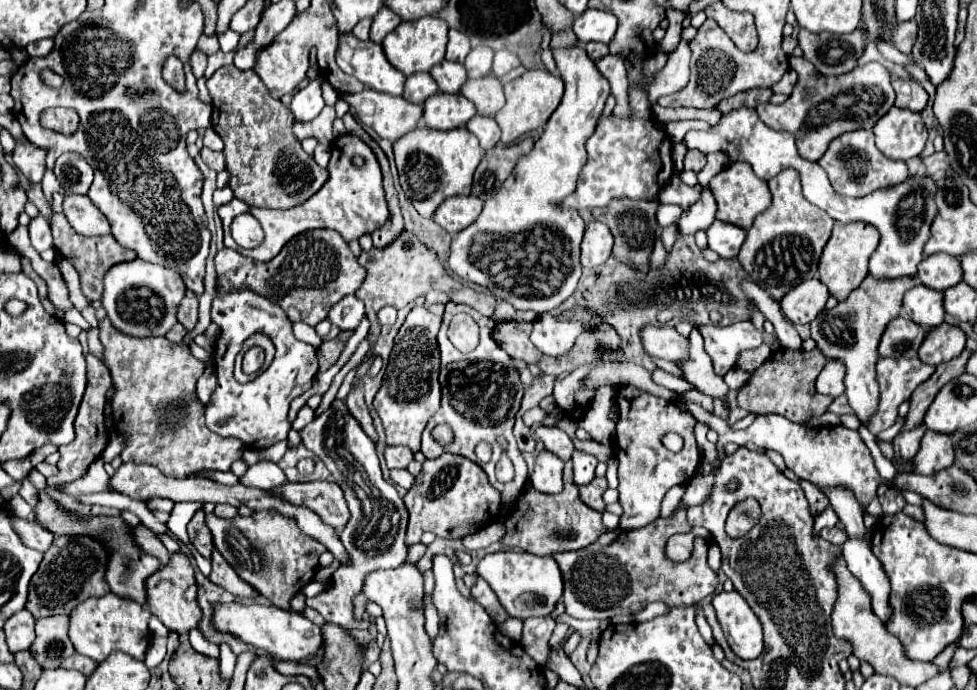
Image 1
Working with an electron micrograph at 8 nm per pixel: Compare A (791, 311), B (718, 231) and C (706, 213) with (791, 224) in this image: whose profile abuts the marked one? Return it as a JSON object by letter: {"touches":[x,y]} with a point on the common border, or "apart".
{"A":{"touches":[797,285]},"B":{"touches":[742,243]},"C":"apart"}

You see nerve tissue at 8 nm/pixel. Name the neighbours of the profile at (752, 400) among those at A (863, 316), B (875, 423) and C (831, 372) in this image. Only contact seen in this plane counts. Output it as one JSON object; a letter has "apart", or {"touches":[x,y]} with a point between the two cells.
{"A":{"touches":[822,352]},"B":"apart","C":{"touches":[815,382]}}

